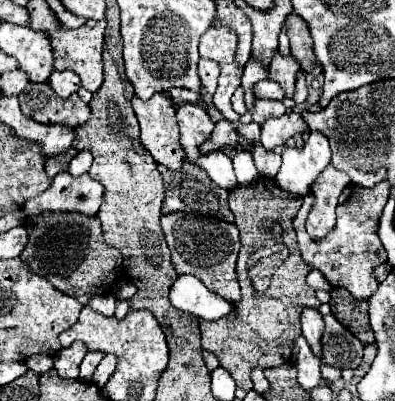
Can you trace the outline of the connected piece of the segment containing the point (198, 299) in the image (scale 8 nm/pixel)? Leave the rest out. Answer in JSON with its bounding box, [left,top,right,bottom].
[170,275,232,319]

